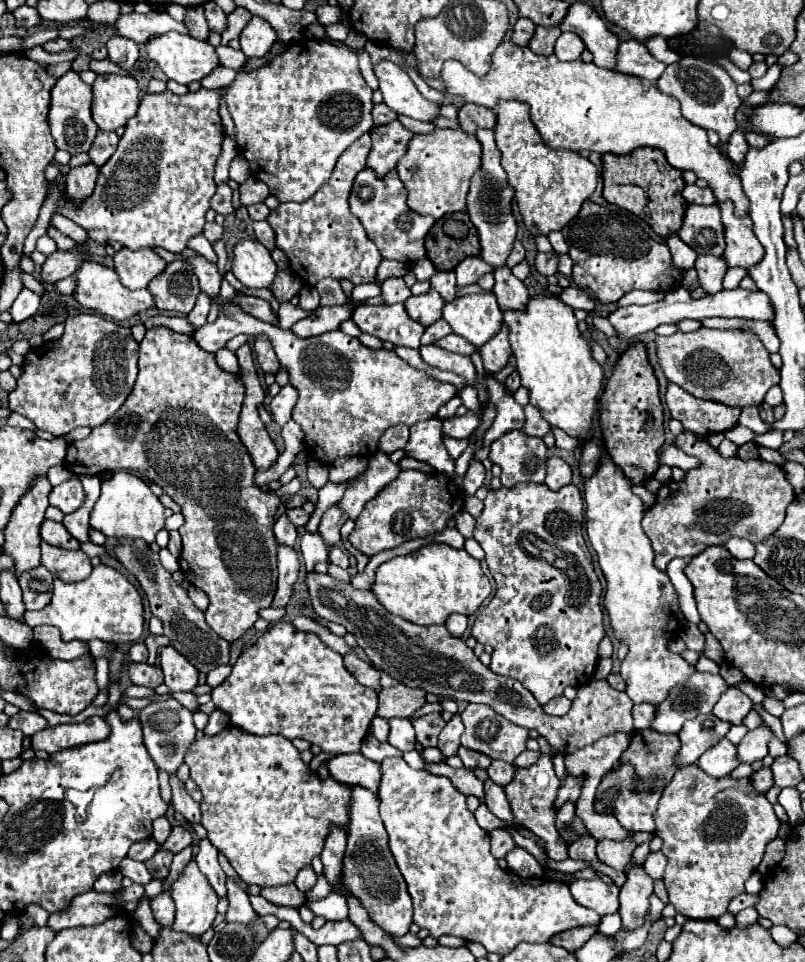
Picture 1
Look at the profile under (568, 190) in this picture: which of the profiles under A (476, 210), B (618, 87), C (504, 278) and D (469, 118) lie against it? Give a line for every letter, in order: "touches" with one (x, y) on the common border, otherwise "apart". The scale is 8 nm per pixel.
A: touches (501, 164)
B: touches (534, 124)
C: apart
D: touches (495, 119)

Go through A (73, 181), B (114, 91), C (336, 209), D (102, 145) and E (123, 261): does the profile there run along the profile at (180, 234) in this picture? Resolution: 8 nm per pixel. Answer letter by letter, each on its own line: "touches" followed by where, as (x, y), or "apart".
A: touches (88, 198)
B: touches (136, 112)
C: apart
D: touches (111, 155)
E: touches (137, 249)

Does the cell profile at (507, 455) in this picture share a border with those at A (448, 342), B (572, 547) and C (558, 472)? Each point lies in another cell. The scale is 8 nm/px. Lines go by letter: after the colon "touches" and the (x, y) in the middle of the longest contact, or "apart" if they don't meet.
A: apart
B: touches (522, 482)
C: touches (546, 468)

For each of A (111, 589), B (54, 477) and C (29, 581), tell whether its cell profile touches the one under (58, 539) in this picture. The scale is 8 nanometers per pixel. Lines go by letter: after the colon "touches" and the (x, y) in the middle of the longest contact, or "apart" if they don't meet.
A: apart
B: apart
C: apart

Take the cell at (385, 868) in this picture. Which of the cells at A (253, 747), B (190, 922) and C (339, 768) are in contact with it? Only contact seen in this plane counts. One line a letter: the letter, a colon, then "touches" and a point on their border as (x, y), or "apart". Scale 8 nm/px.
A: touches (347, 805)
B: apart
C: touches (364, 786)

